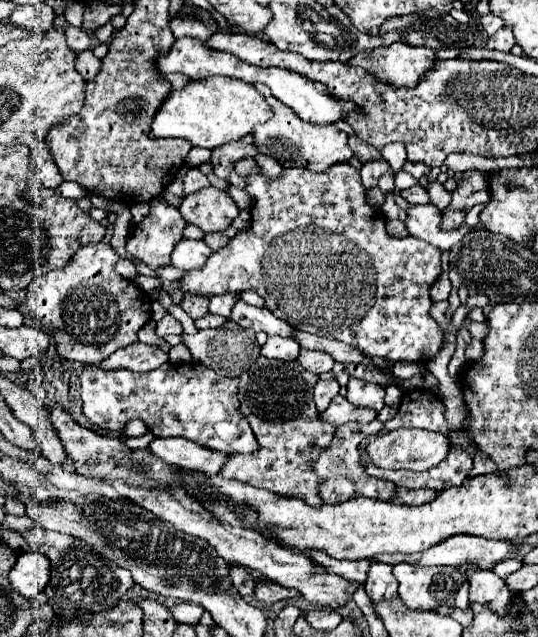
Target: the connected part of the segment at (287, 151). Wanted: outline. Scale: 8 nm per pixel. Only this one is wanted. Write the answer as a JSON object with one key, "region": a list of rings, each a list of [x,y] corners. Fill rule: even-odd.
{"region":[[[254,85],[266,99],[266,103],[270,105],[270,109],[274,111],[274,119],[258,125],[258,129],[254,129],[254,137],[256,137],[256,145],[258,149],[262,149],[264,155],[278,159],[284,167],[306,167],[314,173],[324,173],[326,169],[330,169],[336,163],[346,163],[348,159],[354,157],[352,149],[348,147],[348,135],[344,131],[340,131],[336,125],[328,125],[328,127],[318,127],[318,125],[310,125],[310,123],[302,123],[302,119],[284,103],[280,103],[278,99],[272,97],[270,89],[266,89],[266,85]]]}

